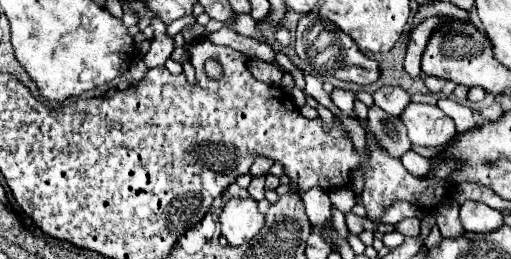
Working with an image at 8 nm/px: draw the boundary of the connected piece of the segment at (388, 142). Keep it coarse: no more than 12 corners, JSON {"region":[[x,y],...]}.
{"region":[[372,106],[366,134],[400,160],[412,148],[400,118]]}

